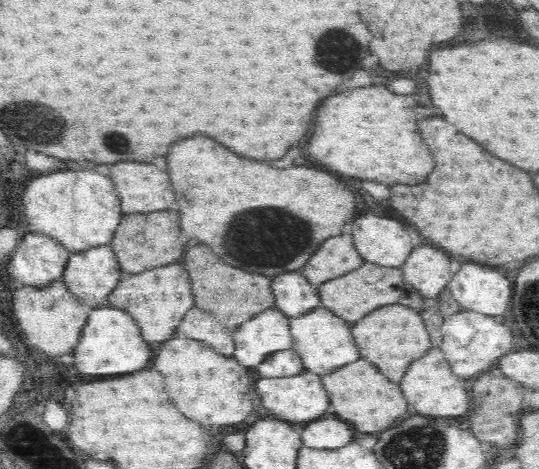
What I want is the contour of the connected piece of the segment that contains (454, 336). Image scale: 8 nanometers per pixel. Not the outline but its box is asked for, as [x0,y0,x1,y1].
[441,312,513,378]

